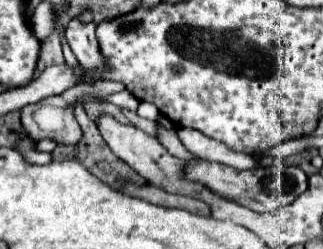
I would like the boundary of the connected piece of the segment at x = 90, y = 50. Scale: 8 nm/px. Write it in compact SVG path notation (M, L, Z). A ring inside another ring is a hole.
M72 18L66 28L68 44L82 68L102 68L104 66L104 58L100 54L94 30L96 30L94 22L82 22L78 18Z

